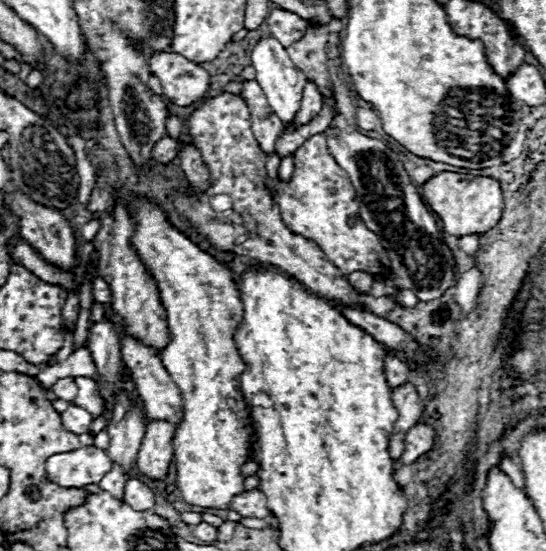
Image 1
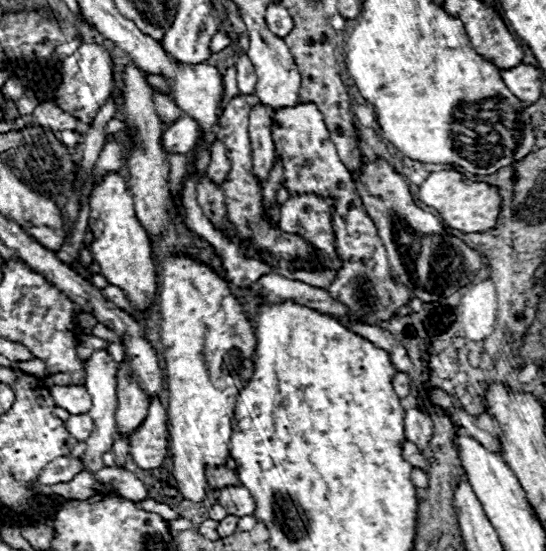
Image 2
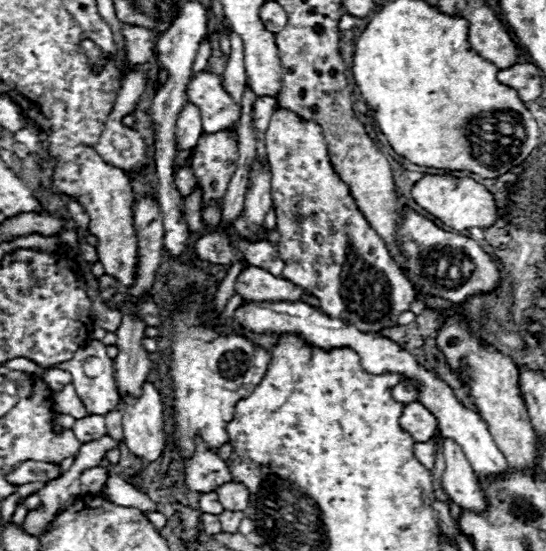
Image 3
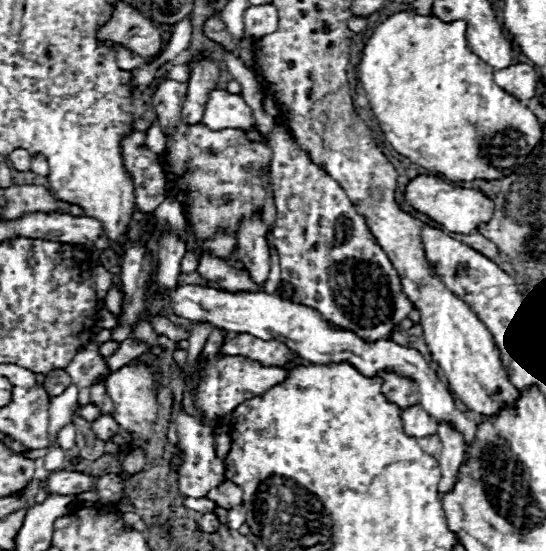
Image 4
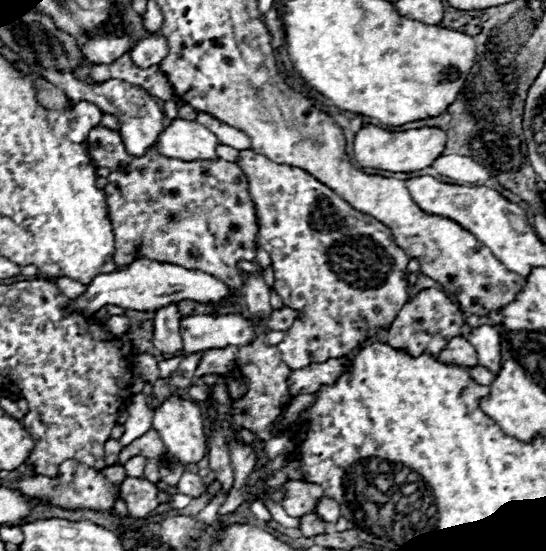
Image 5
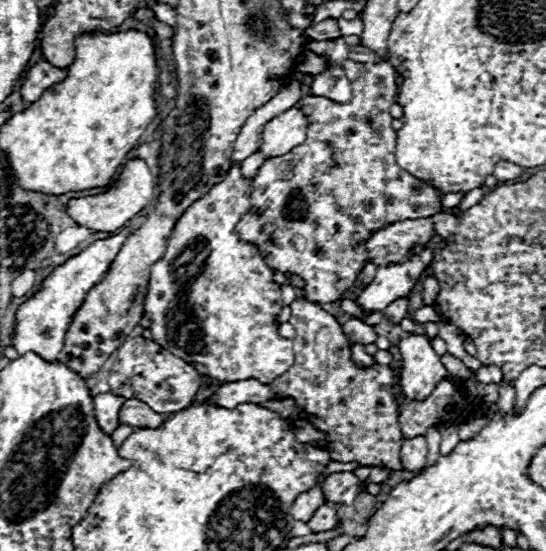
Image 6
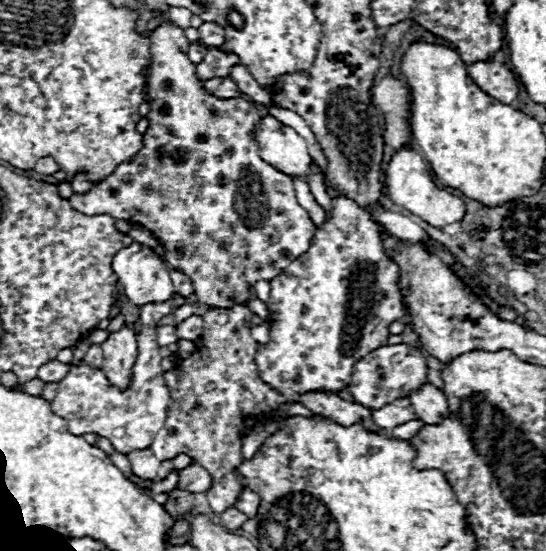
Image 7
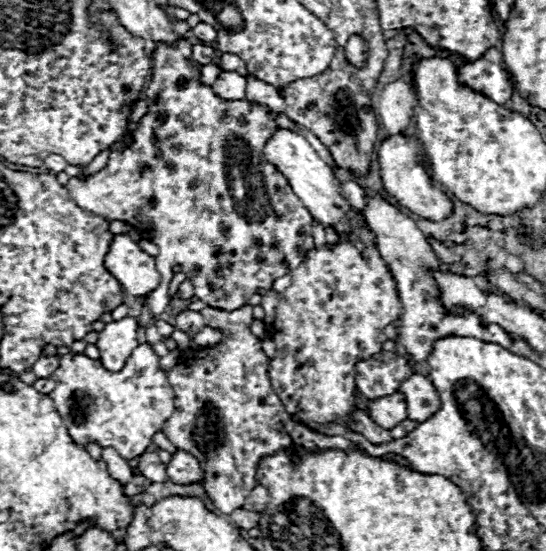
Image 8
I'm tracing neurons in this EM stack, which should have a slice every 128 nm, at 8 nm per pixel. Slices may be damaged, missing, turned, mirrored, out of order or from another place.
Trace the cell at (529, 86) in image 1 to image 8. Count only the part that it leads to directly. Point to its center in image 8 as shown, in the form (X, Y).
(483, 76)

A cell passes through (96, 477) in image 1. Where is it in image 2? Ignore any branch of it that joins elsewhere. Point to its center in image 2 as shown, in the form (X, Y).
(61, 470)

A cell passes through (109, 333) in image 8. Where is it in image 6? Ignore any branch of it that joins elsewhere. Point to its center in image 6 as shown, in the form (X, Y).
(421, 369)

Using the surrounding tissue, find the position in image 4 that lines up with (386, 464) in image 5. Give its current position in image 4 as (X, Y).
(307, 493)

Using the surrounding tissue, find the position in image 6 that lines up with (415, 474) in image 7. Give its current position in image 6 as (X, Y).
(130, 474)

